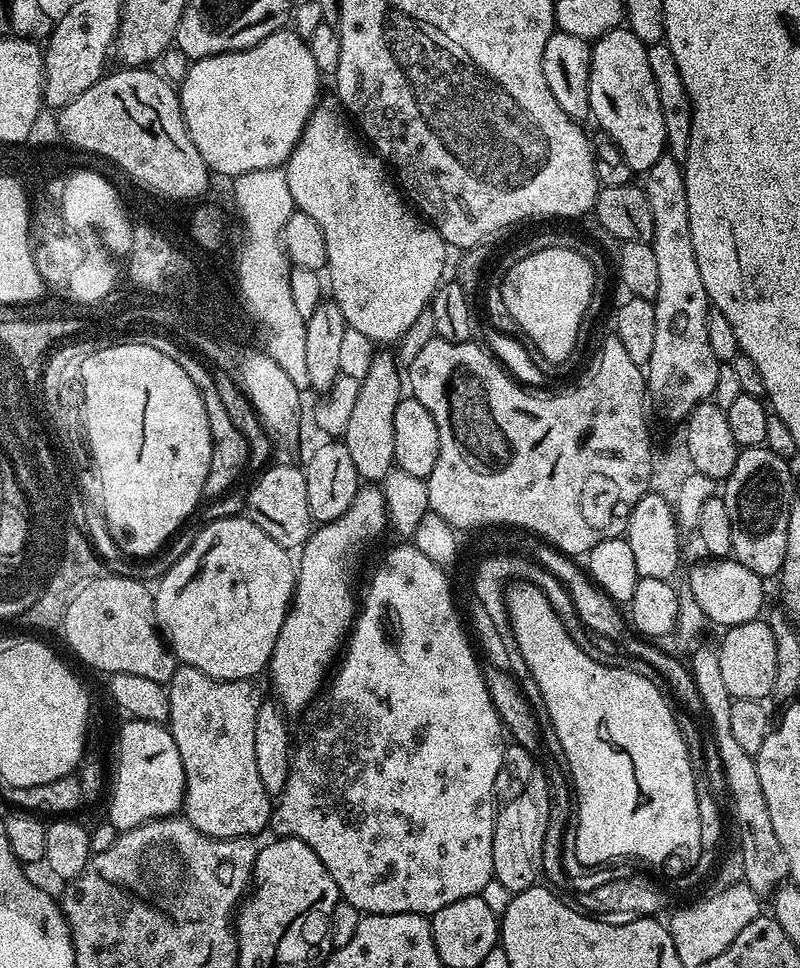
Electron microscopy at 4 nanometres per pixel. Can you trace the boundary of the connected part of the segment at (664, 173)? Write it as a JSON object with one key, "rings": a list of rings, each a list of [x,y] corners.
{"rings":[[[665,154],[650,166],[643,177],[642,187],[650,202],[650,215],[654,218],[654,230],[650,241],[654,258],[658,261],[658,294],[654,301],[654,350],[646,365],[646,392],[656,403],[656,408],[668,420],[683,422],[690,410],[715,393],[718,374],[722,364],[710,350],[706,334],[706,322],[710,311],[710,301],[706,286],[702,286],[702,273],[698,270],[698,258],[694,258],[694,246],[690,242],[690,214],[686,202],[686,182],[684,170],[674,157]]]}

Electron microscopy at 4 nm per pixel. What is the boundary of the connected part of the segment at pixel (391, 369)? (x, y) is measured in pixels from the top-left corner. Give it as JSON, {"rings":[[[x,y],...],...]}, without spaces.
{"rings":[[[388,350],[372,360],[368,373],[362,376],[357,390],[357,401],[342,435],[342,443],[350,450],[356,473],[361,481],[380,482],[396,462],[394,454],[394,410],[402,399],[402,372],[393,353]]]}

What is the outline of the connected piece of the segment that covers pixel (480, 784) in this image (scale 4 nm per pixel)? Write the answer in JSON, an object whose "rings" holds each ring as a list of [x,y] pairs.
{"rings":[[[400,542],[397,548],[392,548],[385,554],[384,561],[377,566],[376,573],[368,584],[368,593],[365,596],[363,593],[346,647],[319,701],[320,712],[324,717],[313,726],[312,733],[301,744],[299,741],[295,745],[292,769],[288,772],[284,791],[279,793],[278,803],[272,809],[271,831],[276,831],[273,833],[277,837],[297,836],[302,842],[306,842],[310,850],[314,850],[314,854],[322,858],[322,866],[330,870],[330,878],[334,878],[341,897],[345,901],[349,900],[360,914],[377,916],[413,912],[419,916],[428,916],[442,910],[442,906],[450,906],[450,902],[481,895],[483,887],[494,878],[494,858],[490,854],[490,842],[494,838],[496,825],[496,779],[504,761],[506,733],[488,693],[485,673],[480,670],[480,664],[472,653],[472,644],[460,625],[460,616],[456,613],[455,602],[452,601],[452,588],[448,585],[447,574],[443,567],[426,558],[412,542]]]}

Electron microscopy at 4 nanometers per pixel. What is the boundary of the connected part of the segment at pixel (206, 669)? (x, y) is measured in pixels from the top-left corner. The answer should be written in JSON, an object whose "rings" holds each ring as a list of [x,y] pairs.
{"rings":[[[247,515],[228,516],[225,520],[216,520],[208,524],[192,540],[192,545],[169,566],[160,580],[160,585],[155,585],[154,599],[156,602],[156,622],[168,645],[176,653],[176,659],[181,665],[196,668],[215,680],[252,680],[256,675],[263,673],[272,657],[274,642],[278,638],[278,630],[282,630],[282,622],[288,617],[288,610],[292,603],[292,594],[296,591],[296,568],[294,560],[290,557],[289,549],[282,547],[266,530],[262,530]]]}

